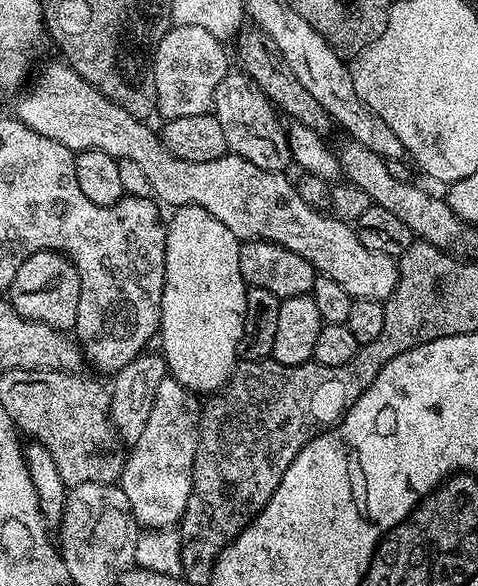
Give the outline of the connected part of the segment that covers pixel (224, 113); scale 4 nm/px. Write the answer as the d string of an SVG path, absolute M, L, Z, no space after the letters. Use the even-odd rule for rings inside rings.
M230 71L229 75L223 78L223 82L219 82L211 112L217 117L219 126L223 126L223 138L227 138L228 151L232 155L242 156L247 162L272 172L285 172L290 167L286 125L277 121L277 109L255 87L244 71Z

